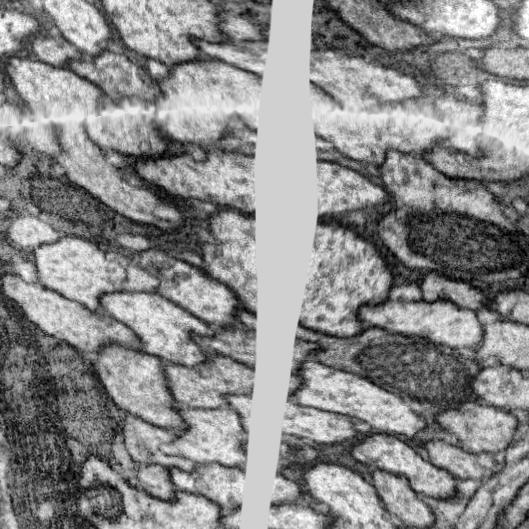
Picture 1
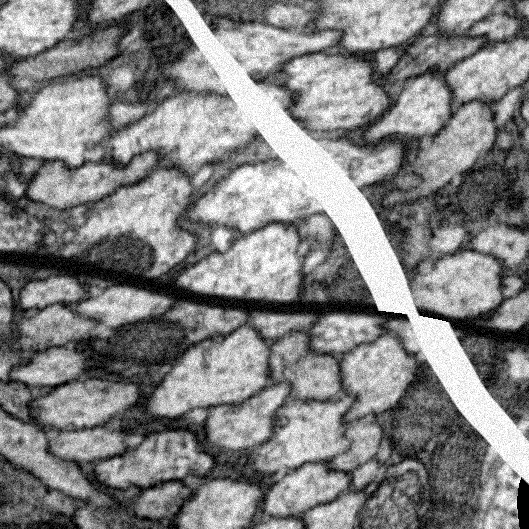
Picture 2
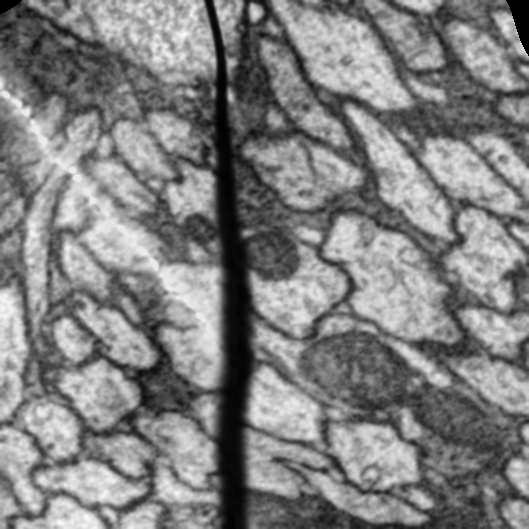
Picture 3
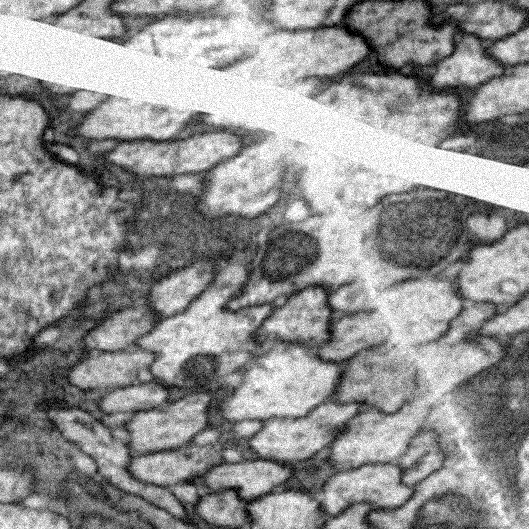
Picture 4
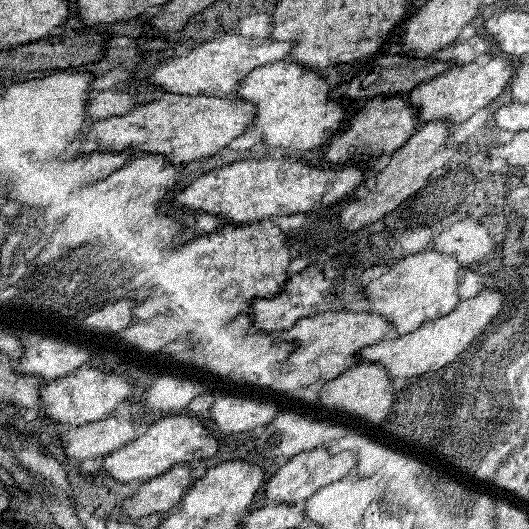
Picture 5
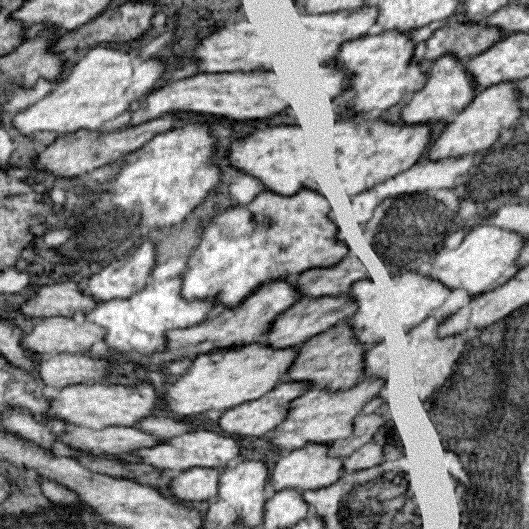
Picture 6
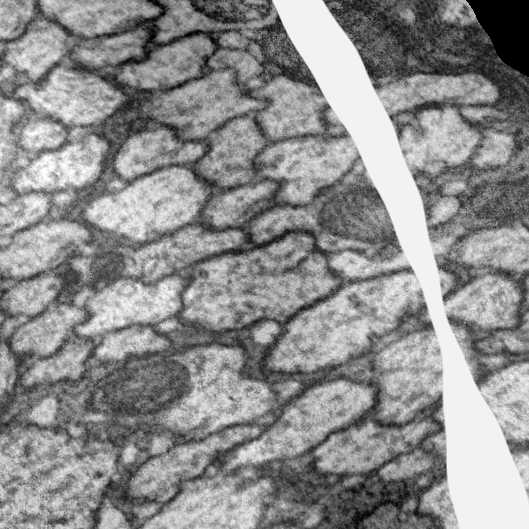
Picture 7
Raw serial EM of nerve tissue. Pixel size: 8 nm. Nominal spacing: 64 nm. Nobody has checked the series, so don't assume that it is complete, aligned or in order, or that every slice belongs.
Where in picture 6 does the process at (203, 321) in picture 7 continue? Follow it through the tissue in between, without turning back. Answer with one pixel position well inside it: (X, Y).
(280, 234)

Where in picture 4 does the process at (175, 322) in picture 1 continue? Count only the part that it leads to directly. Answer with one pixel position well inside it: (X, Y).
(417, 312)

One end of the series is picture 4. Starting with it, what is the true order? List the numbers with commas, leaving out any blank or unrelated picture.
4, 3, 6, 7, 2, 5, 1

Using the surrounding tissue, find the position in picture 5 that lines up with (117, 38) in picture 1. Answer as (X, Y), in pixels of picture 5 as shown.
(374, 47)

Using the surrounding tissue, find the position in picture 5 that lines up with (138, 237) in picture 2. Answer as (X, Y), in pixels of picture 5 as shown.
(127, 221)

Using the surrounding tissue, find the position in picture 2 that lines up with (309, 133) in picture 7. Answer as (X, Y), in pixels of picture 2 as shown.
(392, 337)

